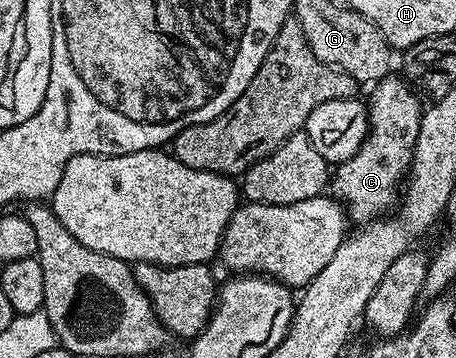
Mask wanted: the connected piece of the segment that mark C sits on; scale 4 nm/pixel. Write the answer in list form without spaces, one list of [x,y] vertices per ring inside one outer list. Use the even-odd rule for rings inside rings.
[[[400,75],[384,76],[372,85],[370,92],[373,93],[367,99],[367,138],[350,160],[336,165],[331,176],[332,195],[341,201],[348,219],[352,223],[354,220],[354,225],[357,226],[364,226],[371,220],[384,217],[398,203],[399,189],[413,162],[423,111],[422,97]]]

